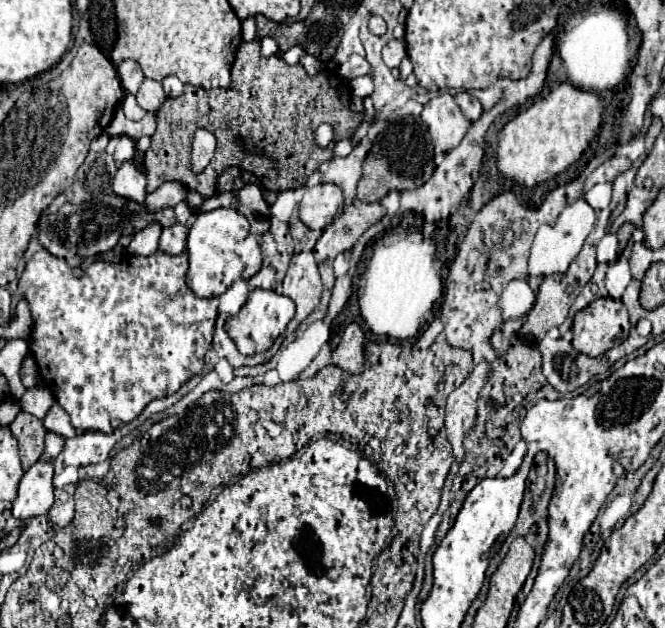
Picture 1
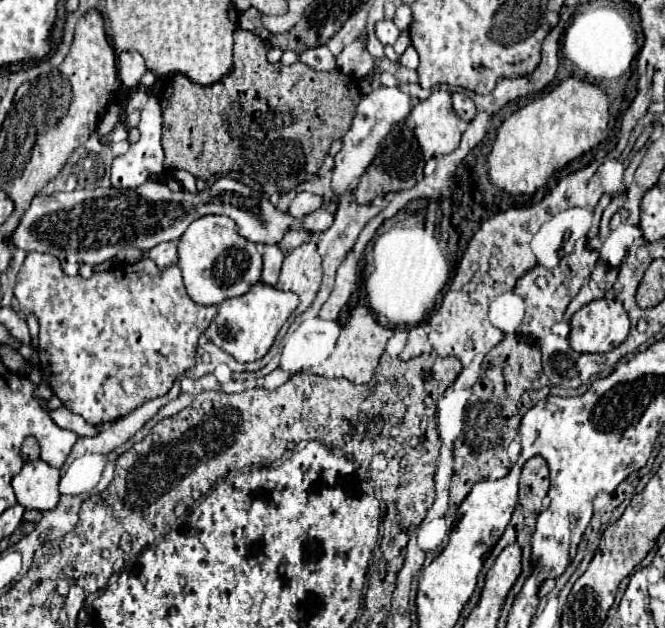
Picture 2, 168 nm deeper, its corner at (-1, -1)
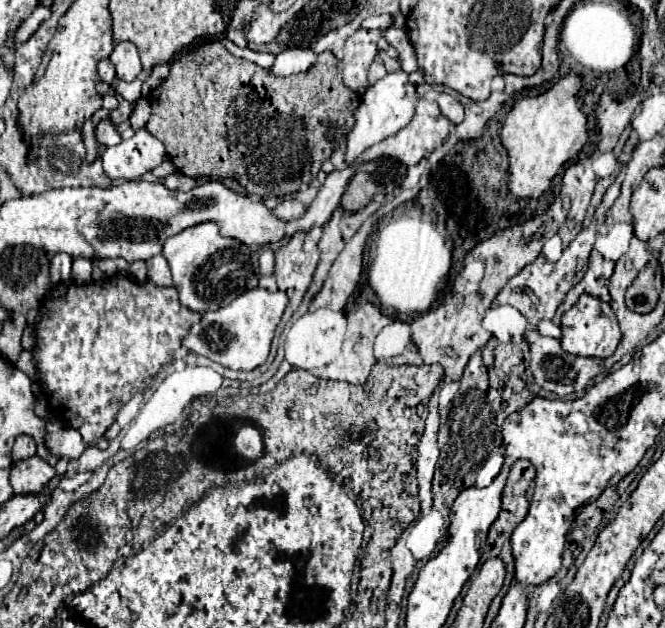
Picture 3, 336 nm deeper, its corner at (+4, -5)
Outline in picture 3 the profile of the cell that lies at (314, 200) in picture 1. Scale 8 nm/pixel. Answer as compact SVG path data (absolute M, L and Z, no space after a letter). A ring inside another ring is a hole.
M285 199L283 203L279 203L275 209L273 209L273 215L281 221L293 221L293 219L299 219L303 213L305 213L305 205L299 203L299 201L293 201L293 199Z

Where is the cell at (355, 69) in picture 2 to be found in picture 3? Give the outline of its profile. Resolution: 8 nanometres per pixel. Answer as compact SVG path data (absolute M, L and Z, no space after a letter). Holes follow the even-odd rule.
M371 15L371 17L367 17L365 21L363 21L363 25L361 27L365 27L365 29L389 29L391 27L391 23L393 23L393 15Z

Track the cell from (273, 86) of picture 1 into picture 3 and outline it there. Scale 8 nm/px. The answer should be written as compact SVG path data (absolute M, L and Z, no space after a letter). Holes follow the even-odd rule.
M203 41L183 51L173 61L169 77L147 95L151 117L145 129L163 141L169 159L187 177L233 177L249 195L285 197L315 179L323 161L329 159L333 145L323 121L339 123L335 139L341 139L353 127L359 99L359 93L343 85L337 59L329 51L319 53L319 61L303 73L275 77L263 67L231 55L219 41Z

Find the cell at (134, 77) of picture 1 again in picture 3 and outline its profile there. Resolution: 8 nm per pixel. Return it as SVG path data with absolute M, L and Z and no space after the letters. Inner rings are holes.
M129 41L117 43L109 59L113 61L113 65L117 69L117 77L121 77L125 81L133 81L141 71L141 61L139 61L137 47Z

